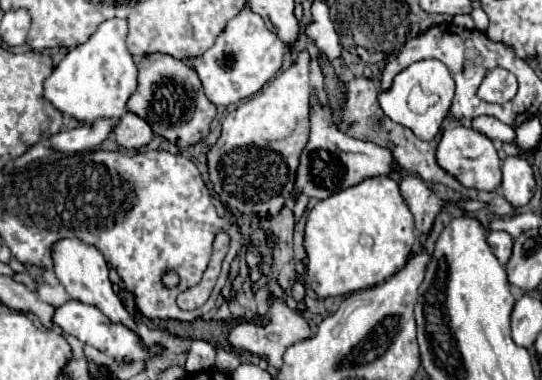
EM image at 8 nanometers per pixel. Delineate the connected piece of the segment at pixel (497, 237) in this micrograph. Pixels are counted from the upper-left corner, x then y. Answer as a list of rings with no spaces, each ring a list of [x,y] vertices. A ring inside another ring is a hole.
[[[490,232],[486,240],[500,264],[506,264],[512,256],[512,236],[508,232]]]

